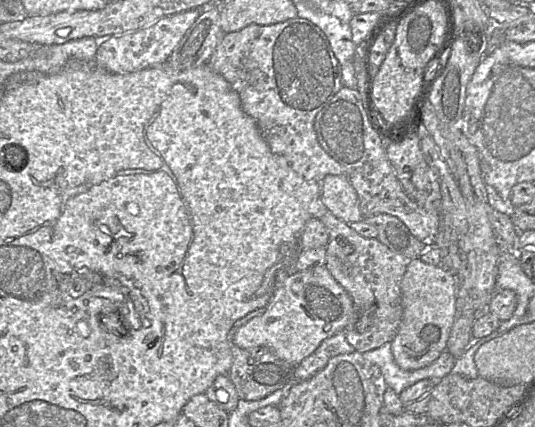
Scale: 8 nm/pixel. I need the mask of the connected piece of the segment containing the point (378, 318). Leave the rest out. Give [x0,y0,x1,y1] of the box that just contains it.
[309,196,412,353]

